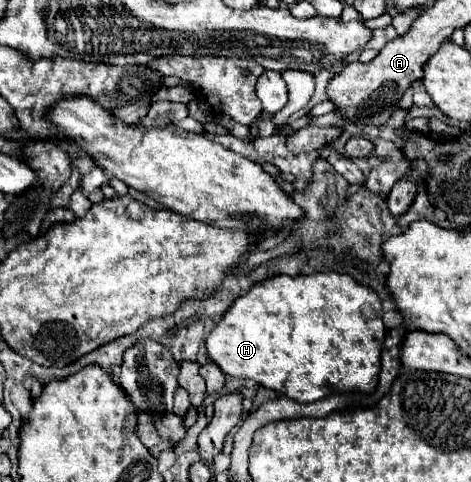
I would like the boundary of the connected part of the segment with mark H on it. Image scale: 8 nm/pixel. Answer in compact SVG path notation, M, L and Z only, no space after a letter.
M336 271L296 277L276 275L254 283L246 295L234 301L222 321L210 331L206 353L226 375L252 379L298 403L312 403L334 391L374 391L378 385L378 359L384 335L380 297L372 289L356 283L350 275Z

